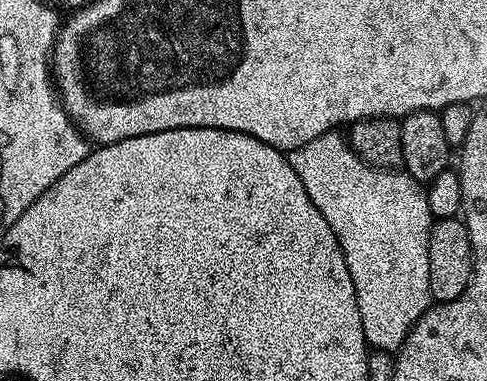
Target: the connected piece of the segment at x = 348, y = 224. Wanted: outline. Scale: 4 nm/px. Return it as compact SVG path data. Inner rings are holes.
M340 130L328 131L323 133L323 137L315 137L315 141L307 141L307 145L299 145L299 149L288 152L288 157L295 173L299 173L299 181L303 181L303 189L307 189L307 197L311 197L315 209L327 217L327 225L331 225L331 233L335 233L343 249L347 269L355 285L355 297L359 301L359 317L363 321L366 344L373 351L400 351L410 329L434 302L429 230L435 220L427 205L425 187L400 170L380 171L378 167L364 163Z

